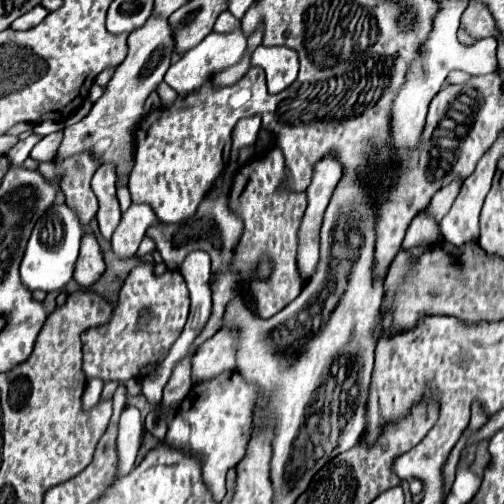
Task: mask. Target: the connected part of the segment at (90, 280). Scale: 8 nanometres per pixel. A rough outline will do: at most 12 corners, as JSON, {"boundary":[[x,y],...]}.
{"boundary":[[86,234],[74,280],[88,288],[104,274],[100,246]]}

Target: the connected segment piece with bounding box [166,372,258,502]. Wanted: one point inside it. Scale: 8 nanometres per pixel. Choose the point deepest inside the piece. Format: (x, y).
(214, 422)

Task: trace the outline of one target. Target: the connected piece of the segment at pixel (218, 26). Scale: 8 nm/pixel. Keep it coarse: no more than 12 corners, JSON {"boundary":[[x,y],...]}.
{"boundary":[[226,10],[218,16],[214,32],[232,32],[238,20]]}

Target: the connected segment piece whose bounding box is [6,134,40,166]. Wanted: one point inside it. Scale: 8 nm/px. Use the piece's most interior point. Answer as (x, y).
(19, 152)

